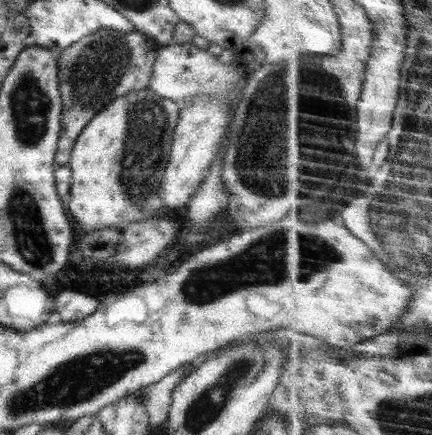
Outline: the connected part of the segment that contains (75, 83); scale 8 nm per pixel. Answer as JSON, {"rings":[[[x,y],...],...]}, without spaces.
{"rings":[[[99,30],[83,36],[77,43],[57,53],[59,88],[61,90],[61,133],[55,165],[65,166],[71,151],[87,122],[103,107],[119,96],[148,88],[160,44],[140,31],[125,33],[117,30]]]}

